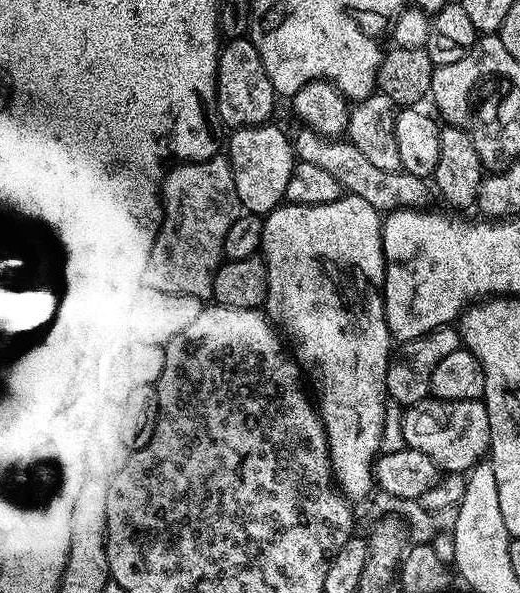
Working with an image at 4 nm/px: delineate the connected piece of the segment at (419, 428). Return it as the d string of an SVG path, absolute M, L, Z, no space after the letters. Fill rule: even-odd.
M431 399L422 406L411 425L410 448L429 455L440 470L459 475L480 464L491 447L491 423L487 406L478 401L440 401Z

